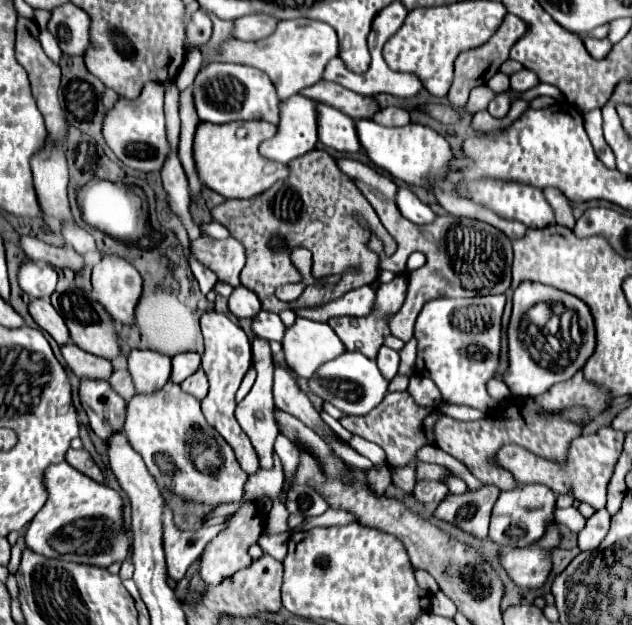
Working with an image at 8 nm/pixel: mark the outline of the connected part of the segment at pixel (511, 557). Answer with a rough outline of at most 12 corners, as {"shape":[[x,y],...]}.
{"shape":[[550,523],[544,537],[522,549],[504,549],[502,565],[518,587],[546,583],[560,531]]}

